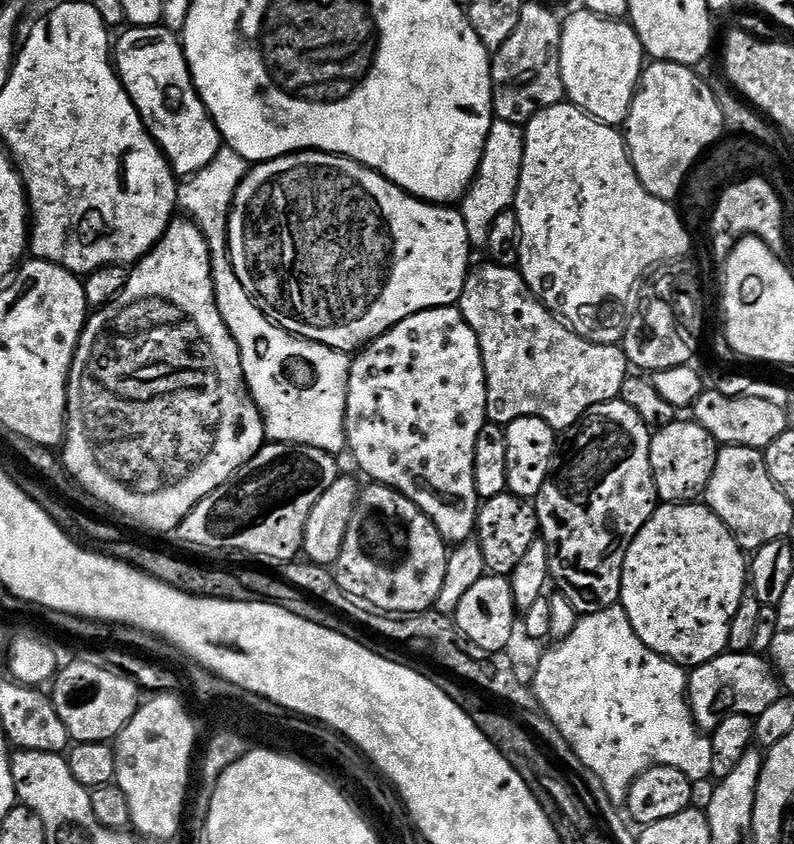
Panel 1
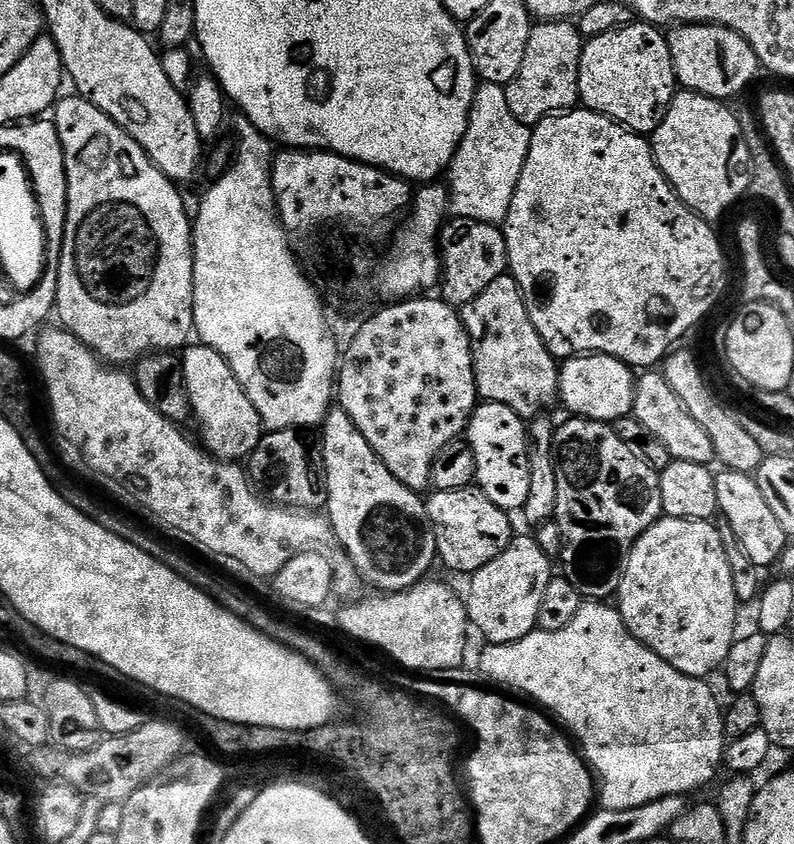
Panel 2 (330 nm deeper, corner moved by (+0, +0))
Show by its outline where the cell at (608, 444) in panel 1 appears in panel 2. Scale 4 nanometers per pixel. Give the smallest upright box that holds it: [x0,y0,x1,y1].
[552,418,663,601]

